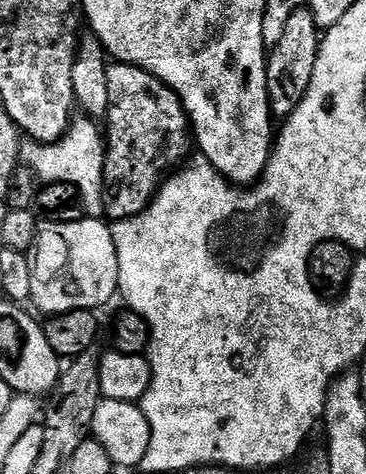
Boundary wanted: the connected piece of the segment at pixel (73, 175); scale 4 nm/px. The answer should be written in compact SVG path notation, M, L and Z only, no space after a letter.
M78 118L54 144L23 143L20 153L21 163L25 167L27 164L46 184L64 182L76 184L83 190L89 190L93 184L101 185L103 183L102 170L106 165L104 132L99 125L97 128L94 124L97 123L93 119Z

